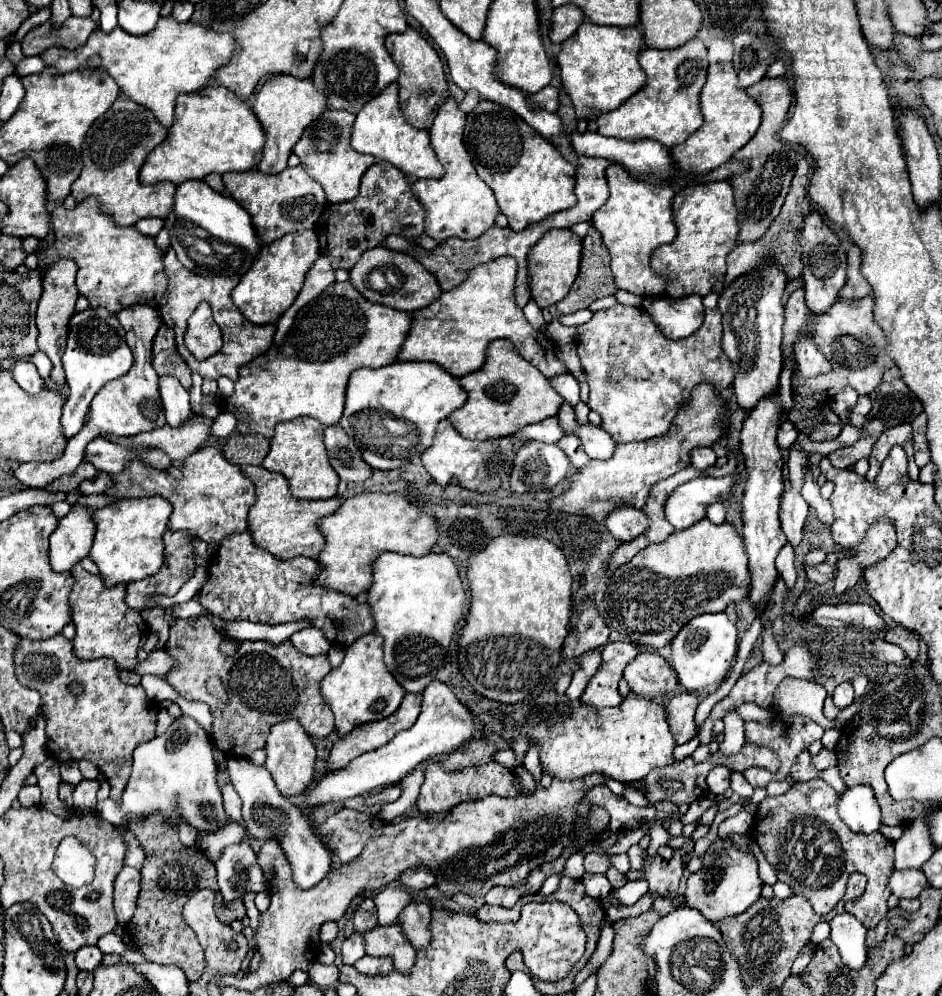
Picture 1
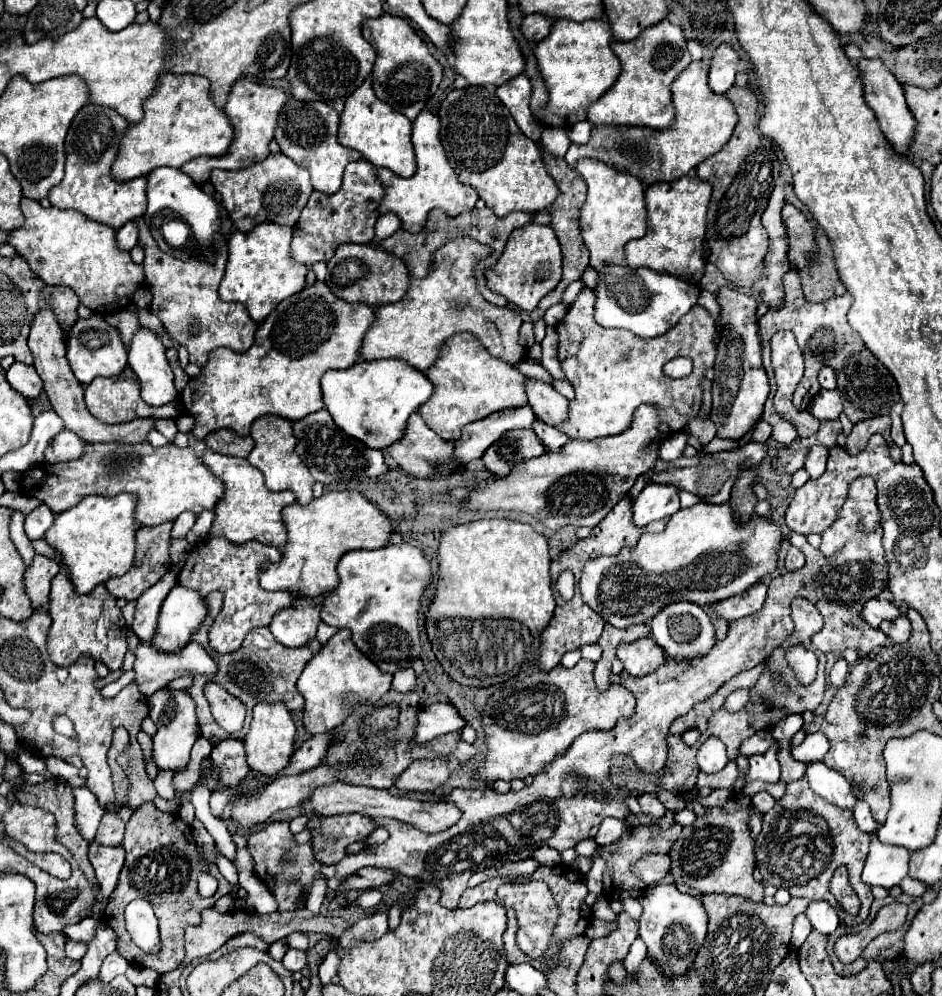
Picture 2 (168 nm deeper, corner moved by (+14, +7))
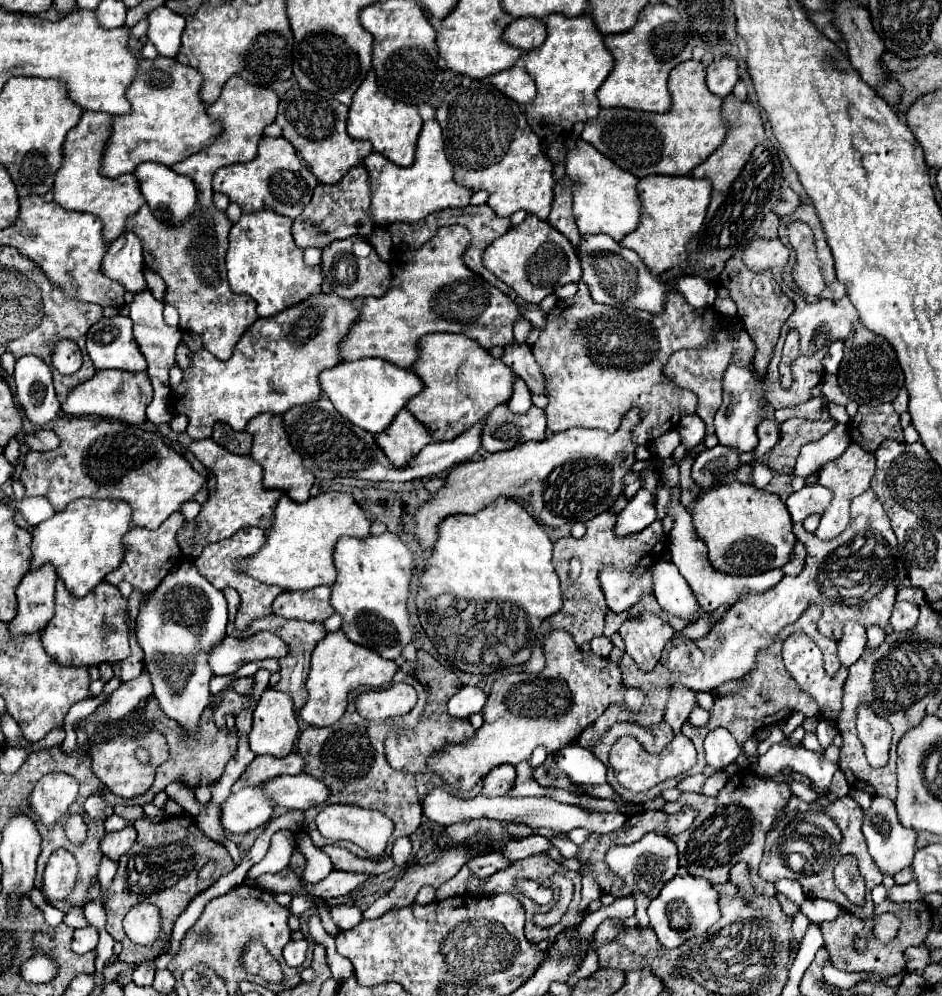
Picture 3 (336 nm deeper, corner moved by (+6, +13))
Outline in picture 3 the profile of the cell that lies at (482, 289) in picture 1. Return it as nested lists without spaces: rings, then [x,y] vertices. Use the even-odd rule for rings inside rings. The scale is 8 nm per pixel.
[[[450,225],[450,227],[440,227],[436,235],[430,241],[426,241],[420,249],[406,251],[396,263],[390,289],[382,297],[366,297],[364,303],[360,305],[360,313],[354,325],[350,327],[350,331],[346,333],[346,337],[338,347],[342,361],[378,357],[398,367],[410,369],[418,357],[416,343],[422,335],[428,333],[462,333],[478,341],[478,345],[482,345],[484,349],[490,349],[494,345],[504,347],[512,343],[514,341],[512,323],[516,321],[516,317],[520,317],[518,305],[500,289],[486,283],[464,265],[462,253],[468,243],[470,243],[470,231],[462,229],[462,225]]]

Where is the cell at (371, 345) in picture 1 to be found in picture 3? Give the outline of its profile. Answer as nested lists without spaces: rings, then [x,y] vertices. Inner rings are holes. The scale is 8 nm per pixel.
[[[320,293],[274,317],[258,319],[240,337],[228,361],[218,361],[202,347],[184,369],[180,387],[170,393],[172,409],[188,417],[192,439],[208,439],[216,423],[244,431],[248,421],[260,413],[282,415],[290,405],[318,401],[322,395],[318,375],[340,363],[338,345],[356,317],[358,309],[348,299]]]

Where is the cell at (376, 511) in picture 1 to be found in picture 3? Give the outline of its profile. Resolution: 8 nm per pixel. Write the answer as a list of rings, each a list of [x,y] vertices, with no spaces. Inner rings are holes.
[[[320,493],[304,503],[294,503],[286,495],[278,499],[274,507],[274,519],[268,531],[264,531],[266,541],[258,553],[234,561],[238,573],[246,573],[266,585],[278,585],[288,589],[314,589],[318,585],[332,585],[336,581],[336,569],[332,561],[332,551],[338,537],[358,537],[370,535],[372,521],[364,515],[360,505],[346,493]]]

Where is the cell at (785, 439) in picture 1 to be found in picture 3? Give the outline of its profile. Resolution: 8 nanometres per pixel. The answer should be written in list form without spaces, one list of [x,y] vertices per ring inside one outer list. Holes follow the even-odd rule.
[[[762,419],[756,433],[758,433],[758,447],[752,452],[740,454],[739,461],[741,464],[752,463],[752,461],[764,457],[780,439],[780,427],[774,419]]]

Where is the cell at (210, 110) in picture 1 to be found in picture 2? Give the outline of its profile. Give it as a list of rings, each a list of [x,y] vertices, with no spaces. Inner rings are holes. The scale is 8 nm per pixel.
[[[166,73],[158,81],[156,95],[144,103],[144,119],[122,137],[112,175],[116,181],[146,177],[158,167],[176,167],[196,157],[220,157],[234,141],[234,127],[210,97],[210,83],[200,75]]]

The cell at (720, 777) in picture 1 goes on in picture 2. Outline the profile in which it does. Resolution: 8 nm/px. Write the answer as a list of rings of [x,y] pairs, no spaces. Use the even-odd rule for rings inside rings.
[[[708,737],[698,749],[698,767],[704,773],[718,773],[728,763],[726,747],[718,737]]]

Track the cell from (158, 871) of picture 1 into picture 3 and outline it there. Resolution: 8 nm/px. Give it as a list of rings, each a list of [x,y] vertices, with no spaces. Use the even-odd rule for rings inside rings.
[[[190,815],[170,817],[164,823],[156,823],[156,825],[150,823],[148,817],[142,817],[134,823],[134,827],[138,831],[138,839],[132,845],[132,849],[120,857],[118,873],[112,879],[112,883],[108,885],[108,895],[104,899],[106,931],[116,941],[120,941],[124,945],[122,953],[118,955],[118,959],[124,963],[140,963],[146,959],[156,959],[164,945],[164,943],[156,943],[154,947],[144,947],[144,945],[132,943],[126,937],[126,933],[122,929],[122,919],[134,905],[152,903],[160,909],[162,939],[166,939],[172,933],[172,927],[174,927],[174,921],[178,919],[178,915],[188,907],[188,901],[204,889],[204,883],[198,879],[198,871],[202,869],[202,865],[206,865],[208,861],[216,861],[224,875],[236,867],[236,863],[230,857],[230,853],[226,851],[226,847],[208,839],[200,831],[196,819],[192,819]],[[184,843],[186,843],[186,847],[184,847]],[[168,849],[174,849],[174,851],[170,853]]]

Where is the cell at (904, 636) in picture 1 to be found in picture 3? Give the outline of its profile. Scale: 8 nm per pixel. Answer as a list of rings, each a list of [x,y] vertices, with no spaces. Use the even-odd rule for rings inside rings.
[[[896,601],[892,615],[890,615],[890,625],[894,631],[906,631],[912,629],[918,621],[918,607],[912,605],[910,601]]]

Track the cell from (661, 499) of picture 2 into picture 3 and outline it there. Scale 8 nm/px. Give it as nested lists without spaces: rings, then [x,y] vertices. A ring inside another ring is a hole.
[[[640,489],[636,497],[628,501],[628,505],[616,515],[614,531],[618,537],[626,537],[630,533],[638,533],[646,529],[656,519],[656,509],[652,505],[650,493],[646,489]]]

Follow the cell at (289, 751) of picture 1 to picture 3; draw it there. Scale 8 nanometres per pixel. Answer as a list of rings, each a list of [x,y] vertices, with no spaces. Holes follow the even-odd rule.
[[[268,687],[254,711],[254,723],[248,733],[250,749],[256,755],[286,757],[292,753],[298,733],[290,695]]]

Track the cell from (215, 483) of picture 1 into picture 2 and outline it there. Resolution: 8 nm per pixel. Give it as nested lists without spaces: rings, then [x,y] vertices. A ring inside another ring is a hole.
[[[88,443],[86,455],[70,463],[42,465],[34,471],[26,471],[20,477],[22,491],[26,495],[42,499],[54,513],[62,513],[78,505],[88,495],[114,497],[118,493],[138,495],[136,523],[138,525],[160,525],[174,521],[180,513],[212,511],[224,495],[224,483],[220,483],[210,467],[194,453],[192,447],[166,445],[154,449],[150,445],[120,445],[120,443]]]

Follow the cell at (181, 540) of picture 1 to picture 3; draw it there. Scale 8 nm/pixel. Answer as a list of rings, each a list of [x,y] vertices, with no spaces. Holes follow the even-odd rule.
[[[176,511],[172,513],[156,531],[148,531],[142,527],[134,527],[130,529],[124,537],[124,559],[122,565],[106,575],[106,581],[110,581],[112,585],[118,585],[120,581],[128,581],[132,587],[140,589],[142,593],[148,593],[152,589],[156,589],[156,585],[162,581],[162,577],[166,577],[166,573],[170,571],[170,567],[180,559],[180,547],[176,543],[176,531],[180,529],[180,525],[184,523],[184,517]]]

